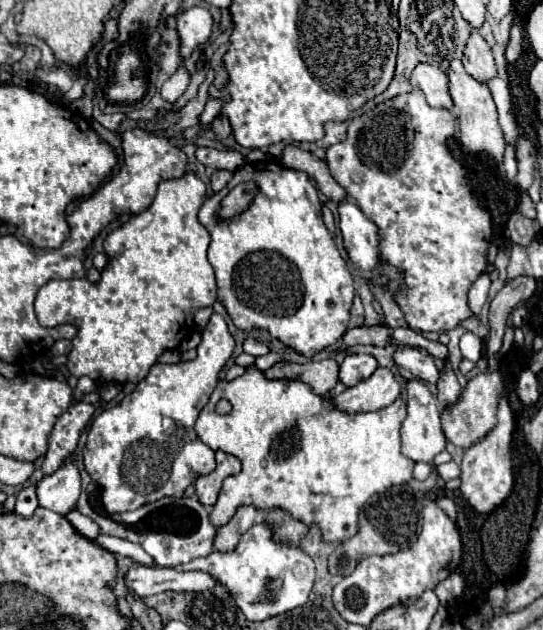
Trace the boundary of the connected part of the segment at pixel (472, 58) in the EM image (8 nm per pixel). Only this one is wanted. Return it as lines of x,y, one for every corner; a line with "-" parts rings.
477,29
471,31
469,41
465,45
463,65
469,75
473,75
477,81
483,81
483,83
493,75
497,75
493,53

